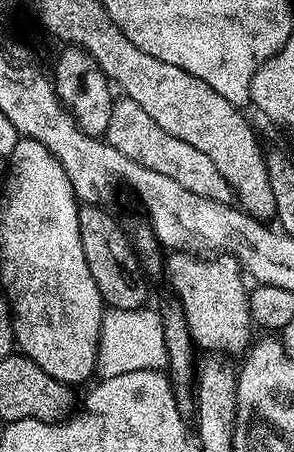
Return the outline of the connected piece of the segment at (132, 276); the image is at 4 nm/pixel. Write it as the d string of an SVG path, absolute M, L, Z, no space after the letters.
M80 205L78 223L82 252L86 254L86 267L90 267L90 275L94 275L94 283L98 283L98 291L102 295L105 306L113 309L143 309L148 297L148 285L140 274L142 268L133 242L116 226L116 221L107 213L107 208L98 205Z

